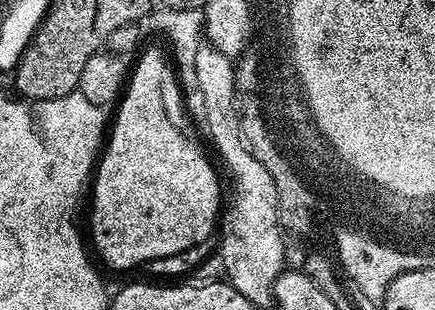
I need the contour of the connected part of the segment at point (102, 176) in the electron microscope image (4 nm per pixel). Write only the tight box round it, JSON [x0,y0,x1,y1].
[90,55,219,269]

